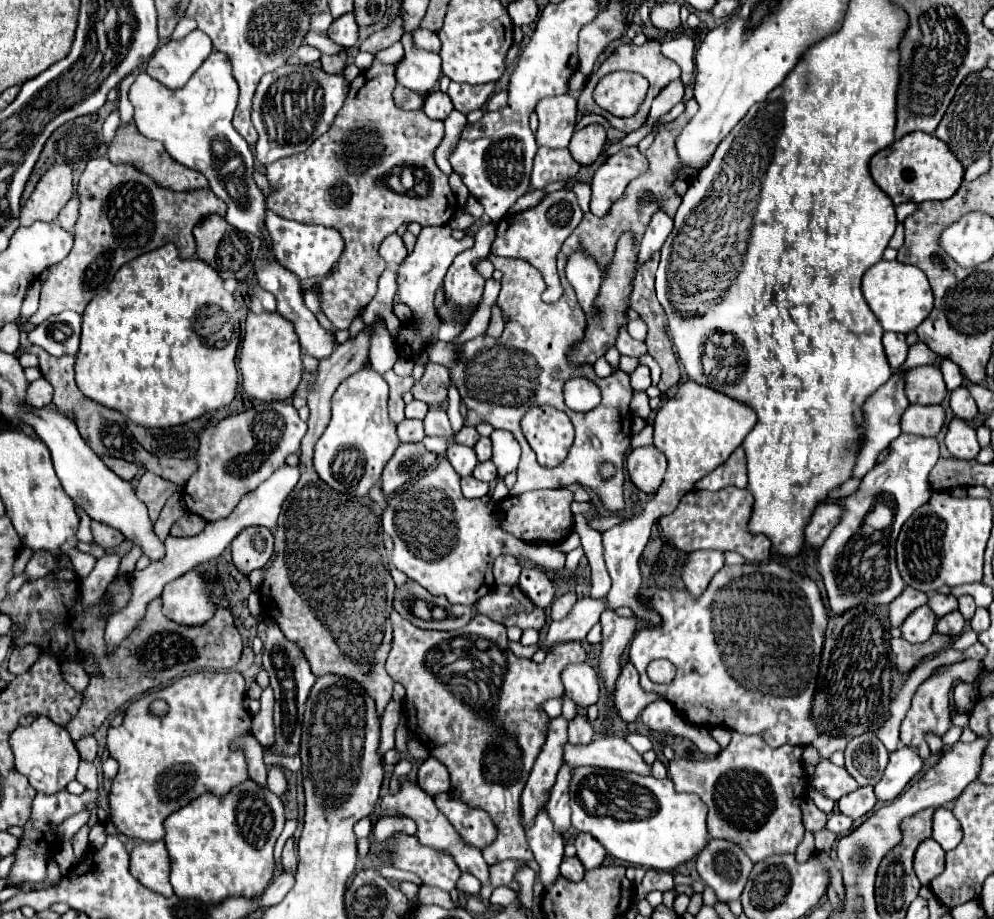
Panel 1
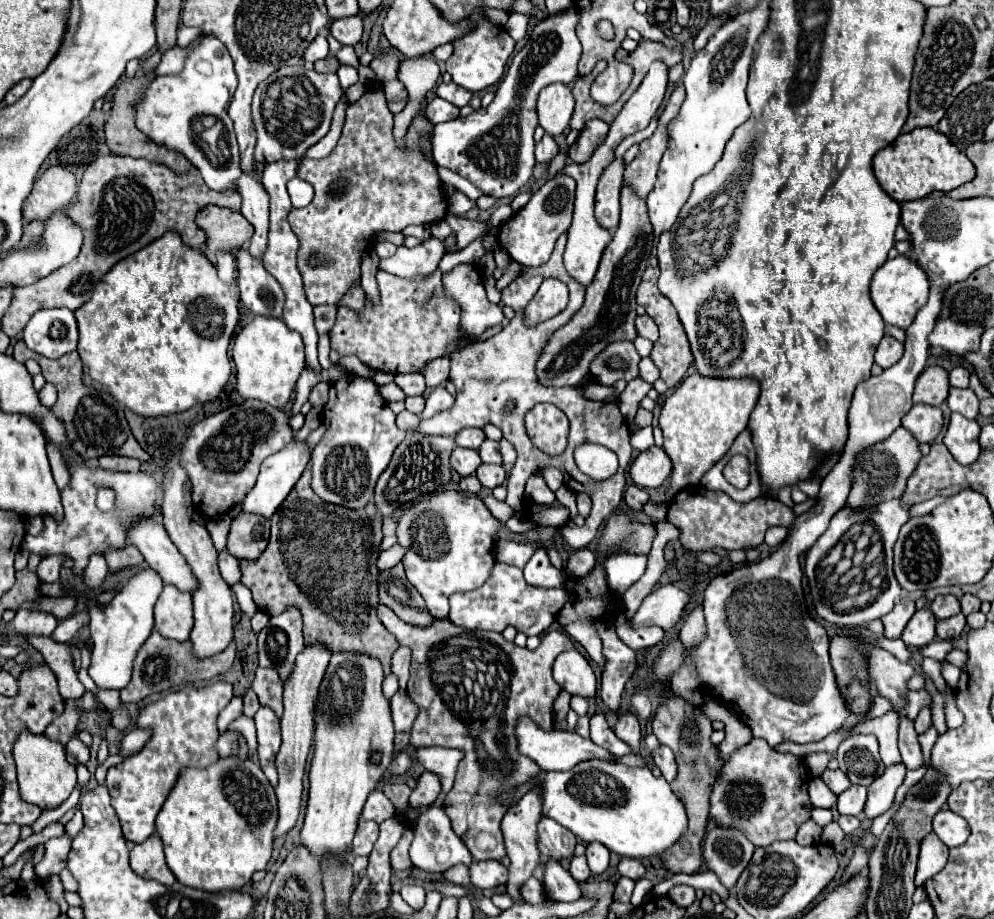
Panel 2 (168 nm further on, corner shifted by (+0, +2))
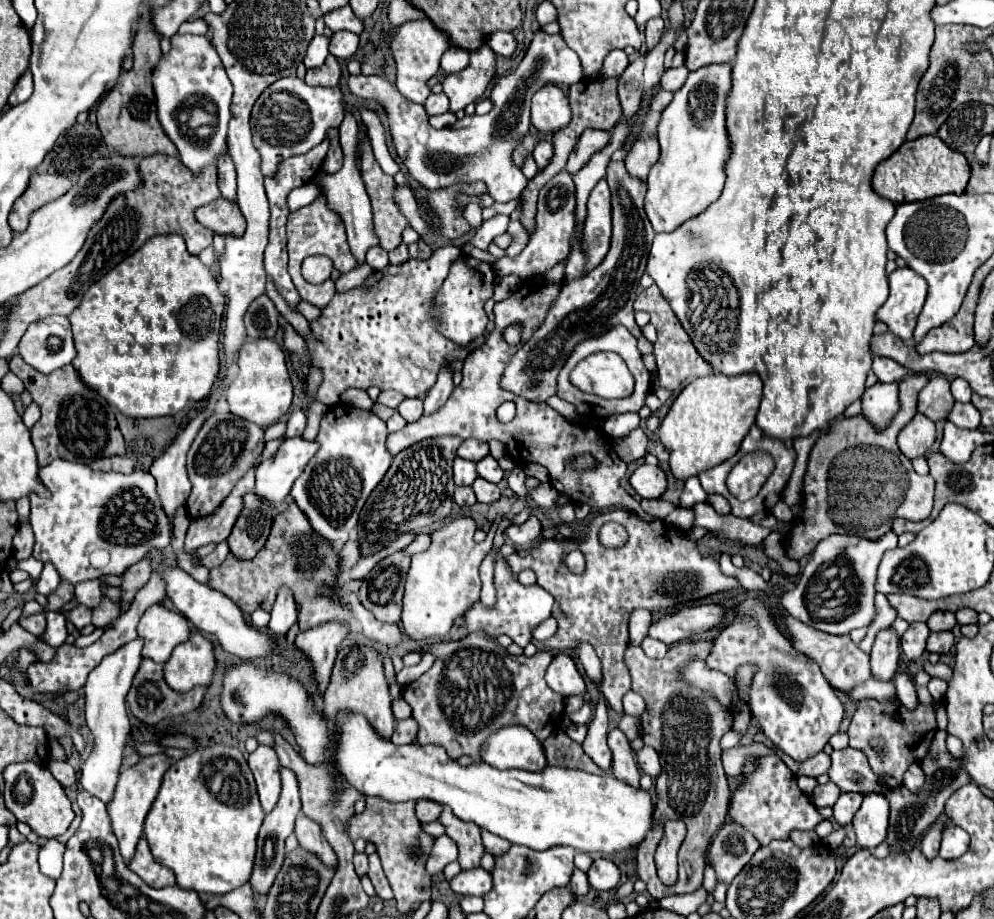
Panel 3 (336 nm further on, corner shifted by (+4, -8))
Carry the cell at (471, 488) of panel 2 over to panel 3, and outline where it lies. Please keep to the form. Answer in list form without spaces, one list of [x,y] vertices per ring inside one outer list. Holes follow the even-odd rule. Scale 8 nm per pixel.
[[[459,486],[459,488],[455,488],[455,502],[459,504],[459,506],[471,506],[471,504],[475,504],[477,500],[475,500],[475,492],[473,492],[473,488],[469,486]]]

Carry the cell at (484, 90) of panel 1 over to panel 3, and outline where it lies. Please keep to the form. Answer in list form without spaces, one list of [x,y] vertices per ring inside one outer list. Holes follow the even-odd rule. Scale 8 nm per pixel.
[[[441,92],[441,94],[431,94],[427,100],[425,100],[425,110],[429,116],[433,114],[445,114],[449,110],[449,98]]]

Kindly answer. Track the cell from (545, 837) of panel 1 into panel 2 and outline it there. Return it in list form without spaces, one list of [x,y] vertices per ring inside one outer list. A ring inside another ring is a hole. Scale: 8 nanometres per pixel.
[[[551,860],[551,864],[547,864],[547,868],[545,868],[545,882],[543,882],[543,886],[559,902],[573,902],[573,900],[581,898],[579,884],[555,860]]]

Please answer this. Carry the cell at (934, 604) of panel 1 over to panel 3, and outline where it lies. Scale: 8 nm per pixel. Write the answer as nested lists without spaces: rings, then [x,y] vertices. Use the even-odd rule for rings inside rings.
[[[937,610],[929,616],[927,626],[931,632],[941,632],[941,630],[951,630],[957,624],[955,614],[953,612],[945,612],[945,610]]]

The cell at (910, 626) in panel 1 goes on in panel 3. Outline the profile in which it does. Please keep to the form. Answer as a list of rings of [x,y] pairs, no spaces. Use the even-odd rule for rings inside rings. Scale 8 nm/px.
[[[913,622],[907,632],[901,636],[901,650],[909,660],[917,660],[923,656],[927,638],[929,638],[929,626],[925,622]]]

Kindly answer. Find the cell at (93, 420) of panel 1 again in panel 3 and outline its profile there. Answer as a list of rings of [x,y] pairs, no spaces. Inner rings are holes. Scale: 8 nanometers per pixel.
[[[19,354],[9,360],[11,372],[21,378],[33,400],[41,406],[41,420],[31,428],[31,438],[37,448],[39,466],[47,466],[55,458],[91,464],[99,458],[125,456],[125,442],[117,428],[115,412],[111,406],[91,388],[83,384],[73,364],[67,364],[51,374],[41,374],[29,366]],[[59,410],[61,410],[61,432],[59,432]]]

